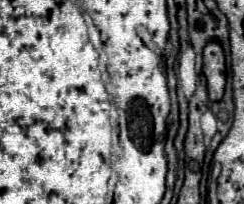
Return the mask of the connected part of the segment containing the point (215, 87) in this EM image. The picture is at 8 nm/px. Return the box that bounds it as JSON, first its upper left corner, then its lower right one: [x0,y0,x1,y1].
[203,41,225,101]

